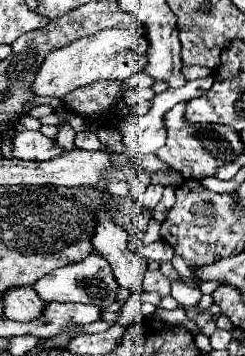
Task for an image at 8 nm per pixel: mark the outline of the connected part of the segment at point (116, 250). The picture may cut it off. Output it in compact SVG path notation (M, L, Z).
M98 211L96 219L98 225L92 239L94 251L102 253L102 257L112 265L114 277L120 287L132 291L132 295L142 297L148 261L126 247L124 229L118 227L110 219L110 215L106 215L106 211Z

